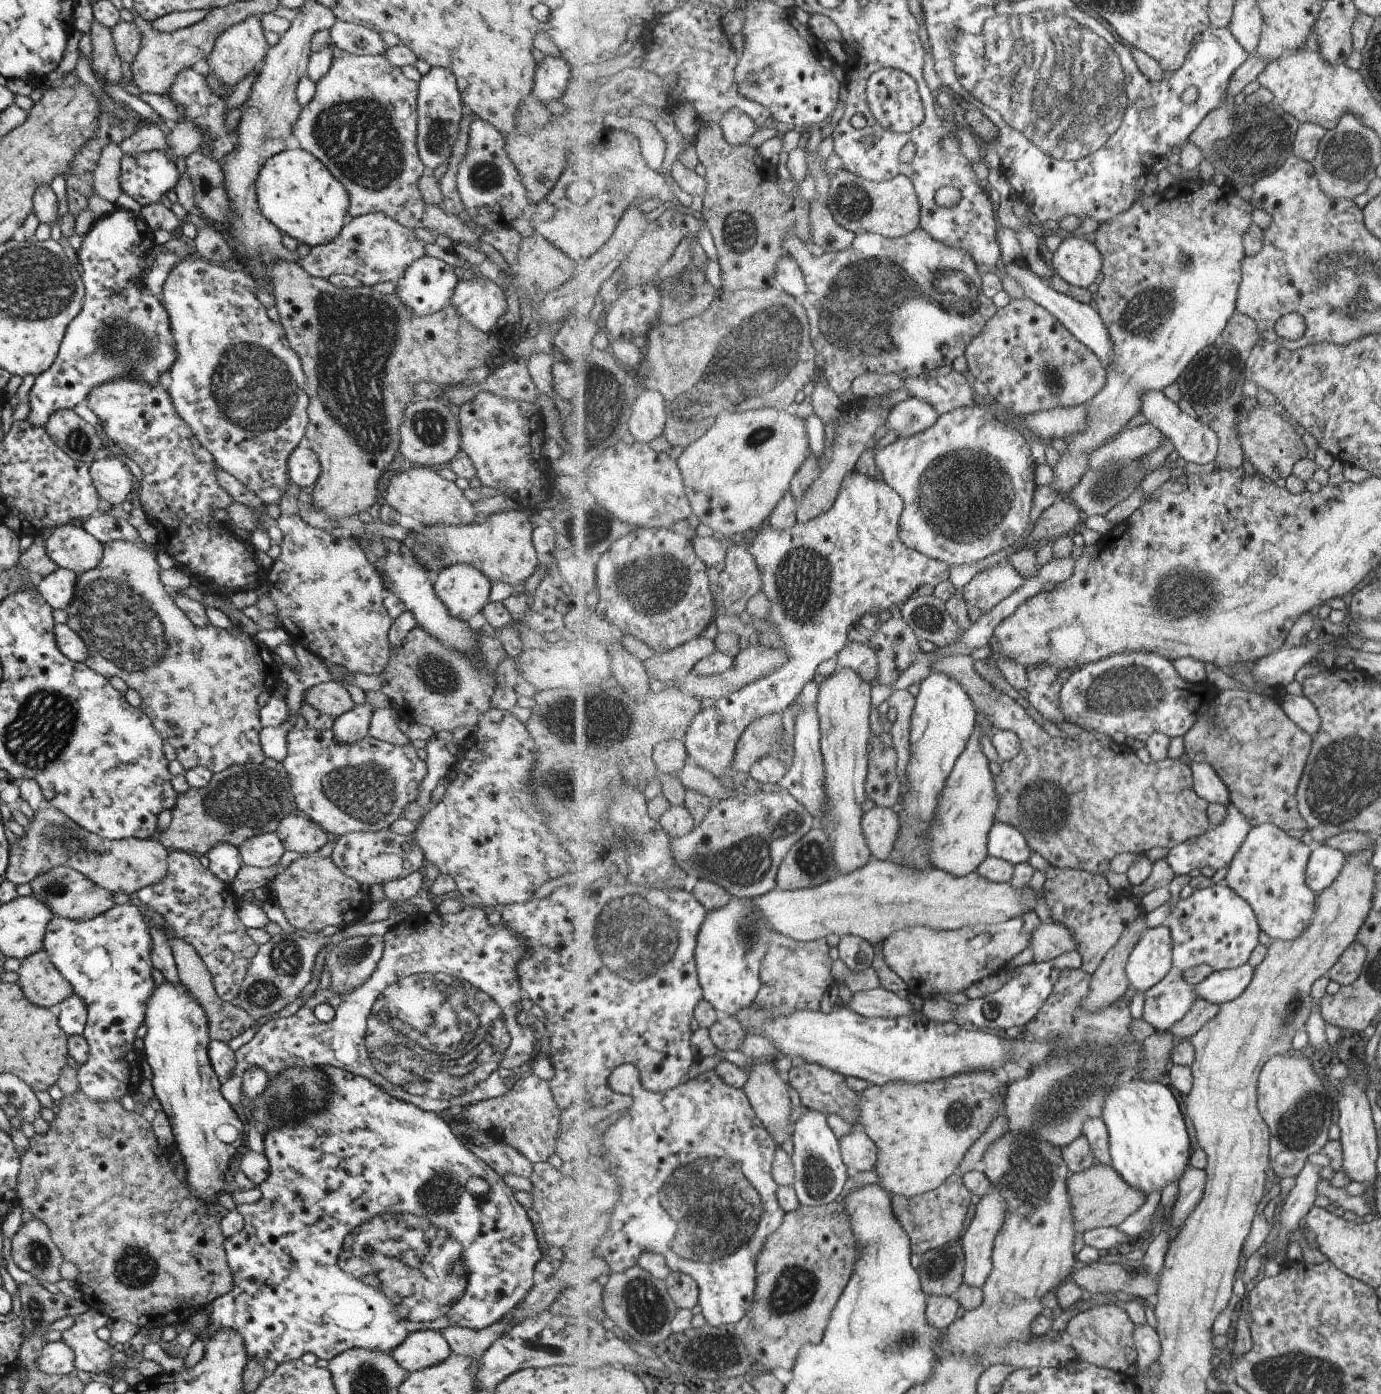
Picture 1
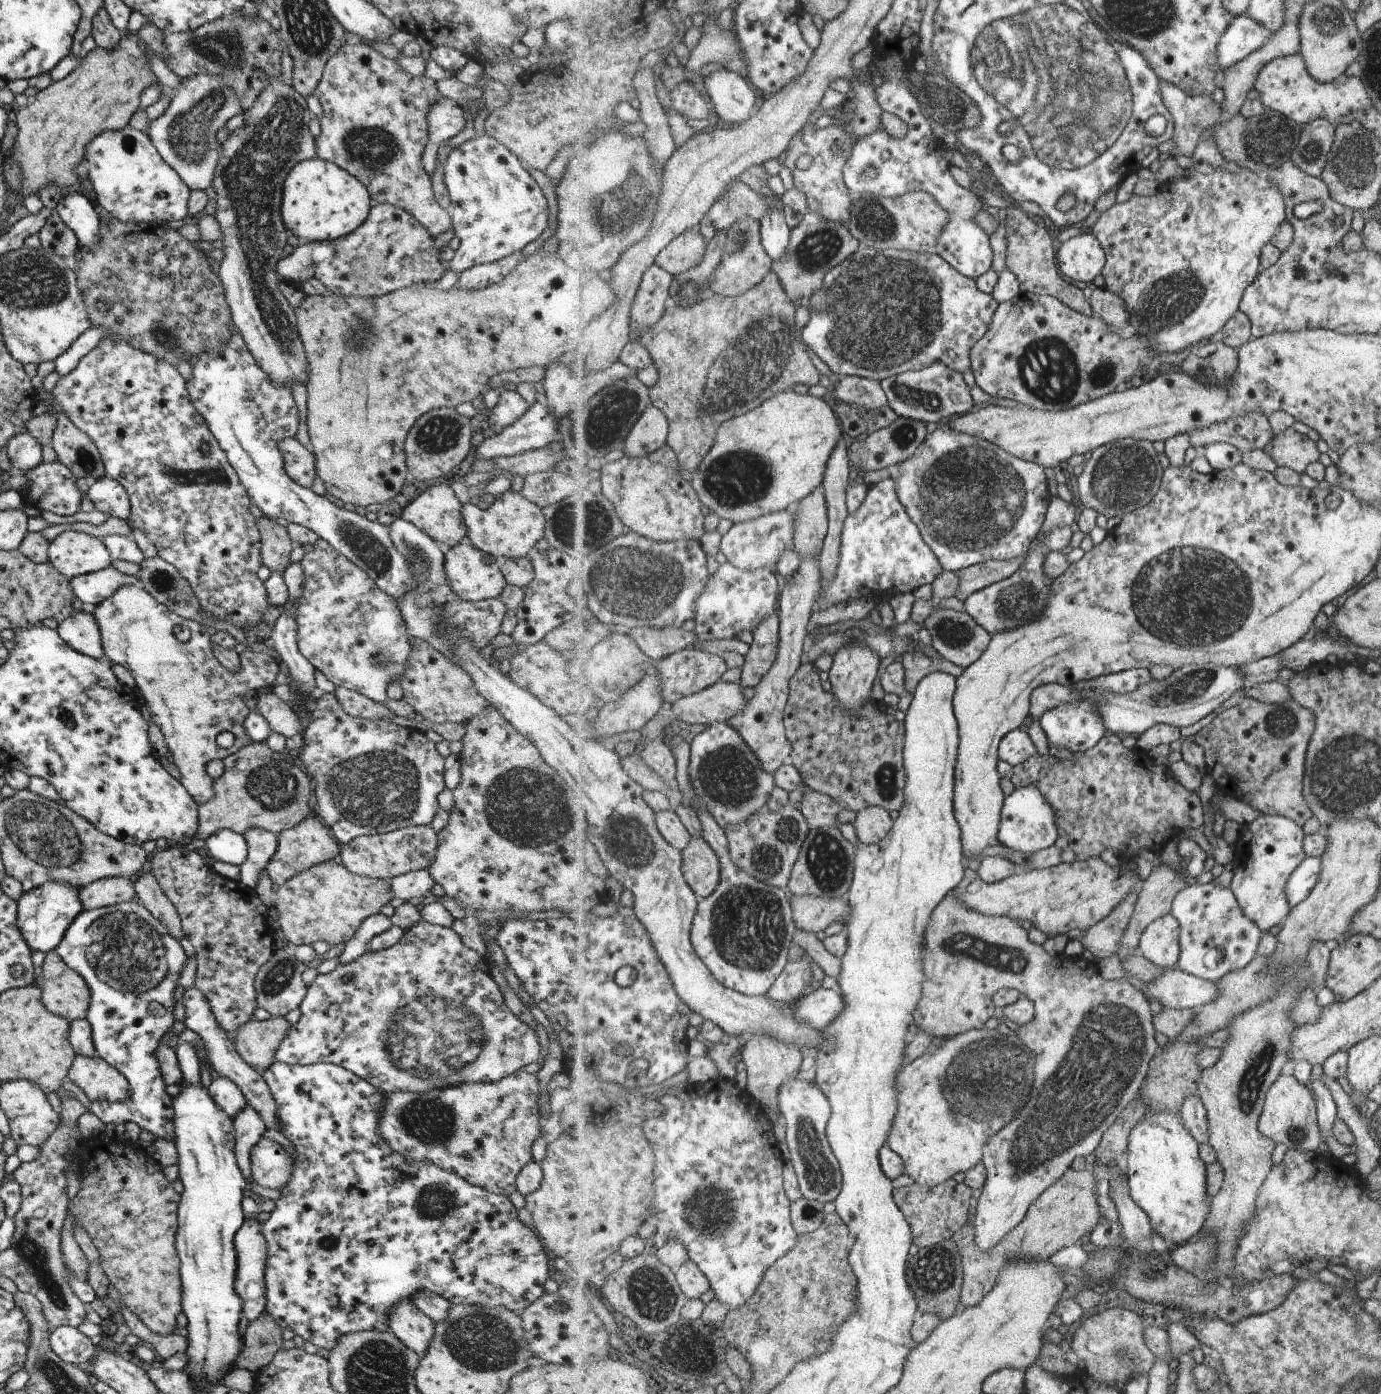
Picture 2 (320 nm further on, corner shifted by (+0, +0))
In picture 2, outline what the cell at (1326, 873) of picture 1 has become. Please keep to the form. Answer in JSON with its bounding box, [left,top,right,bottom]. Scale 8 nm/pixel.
[1286,857,1322,910]

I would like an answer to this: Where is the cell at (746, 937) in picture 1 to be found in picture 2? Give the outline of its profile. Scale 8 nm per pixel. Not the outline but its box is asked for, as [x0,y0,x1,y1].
[662,732,795,995]

